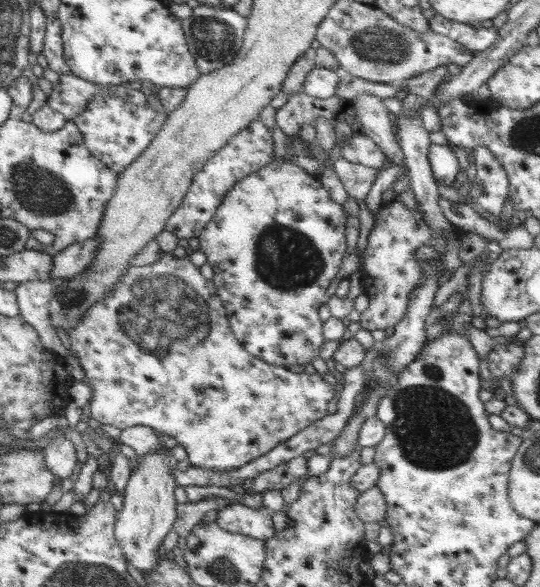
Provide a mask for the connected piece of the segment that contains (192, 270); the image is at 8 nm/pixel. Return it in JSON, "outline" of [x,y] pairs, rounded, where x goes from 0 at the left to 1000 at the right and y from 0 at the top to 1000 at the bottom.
{"outline":[[[298,428],[294,441],[283,445],[280,451],[272,451],[272,455],[231,458],[224,479],[217,479],[217,486],[206,489],[187,513],[180,513],[172,523],[165,523],[165,530],[150,540],[146,554],[135,557],[135,564],[128,564],[131,598],[146,612],[150,629],[154,629],[157,642],[165,646],[165,659],[172,663],[169,714],[183,717],[194,727],[194,734],[209,734],[209,738],[220,738],[220,734],[250,727],[250,724],[269,724],[276,731],[291,731],[294,738],[320,744],[343,765],[354,796],[409,806],[409,802],[443,799],[446,792],[498,772],[509,758],[528,755],[546,738],[557,738],[557,731],[565,731],[565,727],[580,724],[587,714],[609,707],[606,704],[606,683],[613,683],[613,676],[617,676],[617,659],[606,656],[594,646],[594,639],[587,639],[587,635],[539,635],[531,625],[498,622],[498,618],[483,615],[480,608],[469,608],[435,578],[428,557],[420,554],[424,543],[417,543],[420,540],[417,533],[420,530],[417,530],[417,523],[413,523],[413,516],[402,503],[402,492],[394,489],[394,479],[376,475],[372,465],[369,465],[369,455],[357,455],[346,438],[328,441],[313,428]]]}

